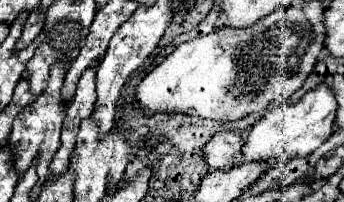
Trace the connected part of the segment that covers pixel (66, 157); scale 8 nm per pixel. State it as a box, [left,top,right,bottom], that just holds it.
[50,148,72,174]

